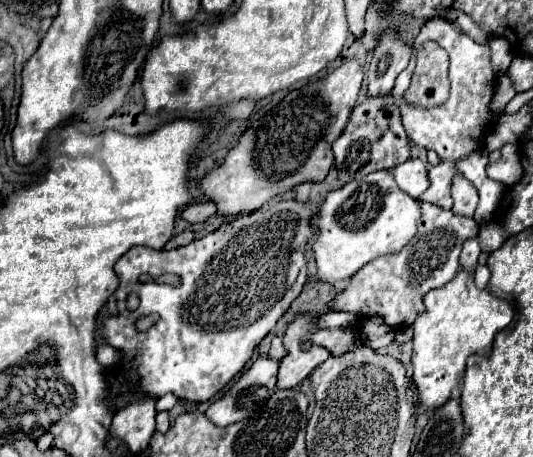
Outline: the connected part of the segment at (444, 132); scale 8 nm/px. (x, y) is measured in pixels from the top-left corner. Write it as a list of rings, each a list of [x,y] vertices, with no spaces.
[[[430,18],[424,22],[422,30],[418,32],[418,36],[414,38],[412,44],[412,58],[408,68],[398,76],[396,86],[394,86],[394,96],[402,98],[404,92],[410,86],[410,76],[414,70],[414,58],[416,58],[416,50],[422,42],[434,40],[438,42],[450,56],[450,96],[444,104],[440,106],[432,106],[432,108],[418,108],[412,106],[408,102],[400,102],[402,108],[402,126],[410,138],[412,144],[420,146],[420,148],[432,148],[434,152],[440,154],[440,158],[444,162],[440,162],[438,166],[434,166],[428,172],[428,190],[418,198],[418,202],[430,202],[434,206],[440,208],[452,208],[452,196],[450,196],[450,184],[452,184],[452,176],[458,174],[458,170],[454,168],[454,162],[458,158],[468,156],[470,152],[476,152],[486,134],[492,130],[492,122],[490,122],[490,110],[488,104],[494,96],[494,86],[496,86],[496,74],[492,70],[490,64],[490,48],[484,44],[474,42],[470,36],[466,36],[464,32],[460,32],[454,24],[442,20],[442,18]]]

